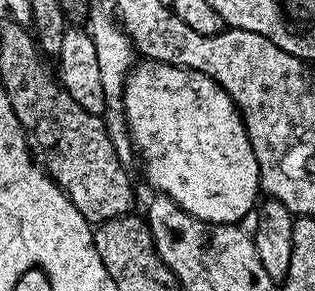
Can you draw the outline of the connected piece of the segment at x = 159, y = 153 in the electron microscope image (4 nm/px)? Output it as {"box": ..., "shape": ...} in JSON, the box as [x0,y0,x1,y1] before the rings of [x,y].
{"box":[122,62,261,225],"shape":[[[158,62],[136,63],[123,87],[122,113],[132,145],[137,149],[138,159],[139,156],[143,159],[147,180],[156,193],[173,198],[173,202],[181,205],[188,214],[207,221],[208,225],[238,225],[243,222],[239,220],[245,219],[254,208],[256,211],[261,196],[257,158],[235,103],[216,80],[191,68]]]}

